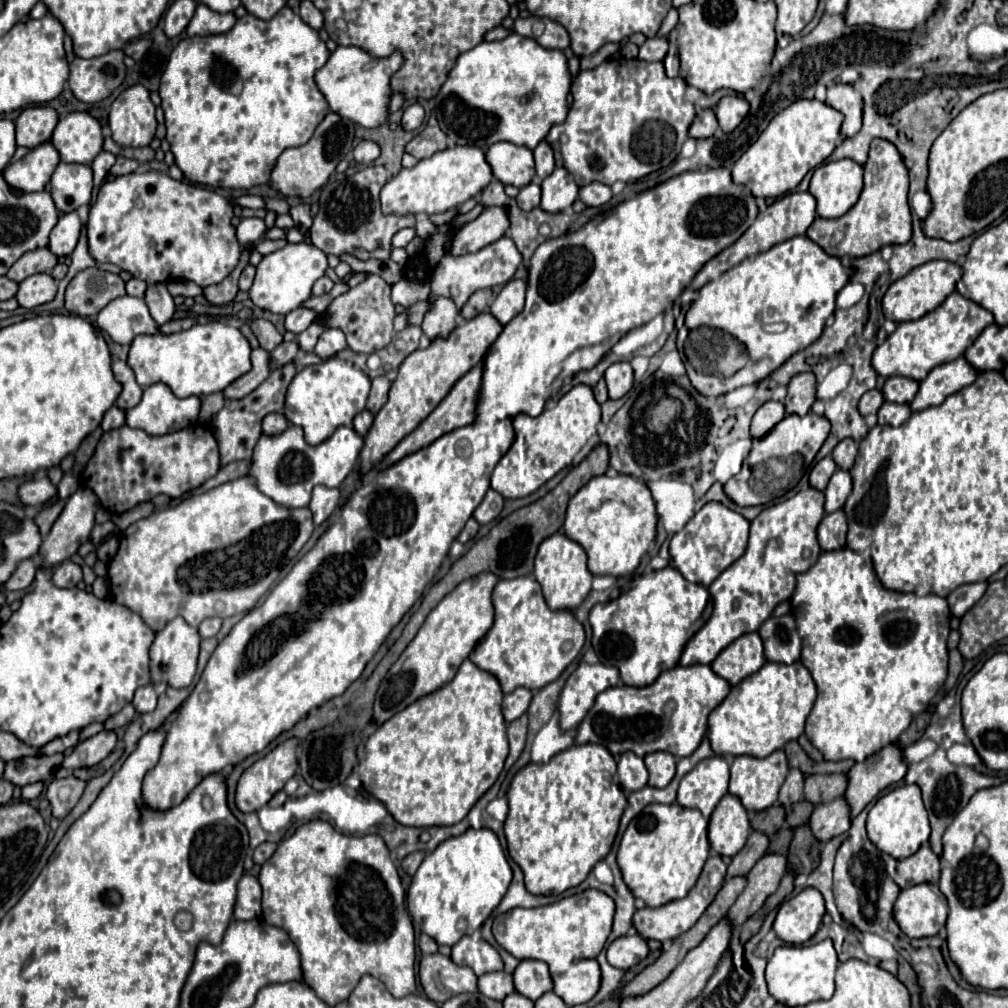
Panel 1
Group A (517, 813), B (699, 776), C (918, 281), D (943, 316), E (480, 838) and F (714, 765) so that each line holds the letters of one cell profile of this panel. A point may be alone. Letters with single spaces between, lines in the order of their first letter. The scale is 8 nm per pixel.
A
B F
C
D
E

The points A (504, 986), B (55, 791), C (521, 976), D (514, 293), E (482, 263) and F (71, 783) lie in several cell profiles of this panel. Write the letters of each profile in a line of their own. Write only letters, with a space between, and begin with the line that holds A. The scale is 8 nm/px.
A
B F
C
D
E

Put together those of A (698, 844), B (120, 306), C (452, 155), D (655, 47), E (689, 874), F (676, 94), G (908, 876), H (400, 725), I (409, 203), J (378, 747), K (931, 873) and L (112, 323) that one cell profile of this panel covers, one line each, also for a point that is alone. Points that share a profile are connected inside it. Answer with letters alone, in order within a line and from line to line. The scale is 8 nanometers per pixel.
A E
B L
C I
D
F
G K
H J

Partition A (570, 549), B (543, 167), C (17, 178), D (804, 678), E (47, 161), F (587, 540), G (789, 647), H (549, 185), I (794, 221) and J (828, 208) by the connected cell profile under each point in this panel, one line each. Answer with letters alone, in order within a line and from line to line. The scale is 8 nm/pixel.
A
B
C E
D
F
G
H
I
J

